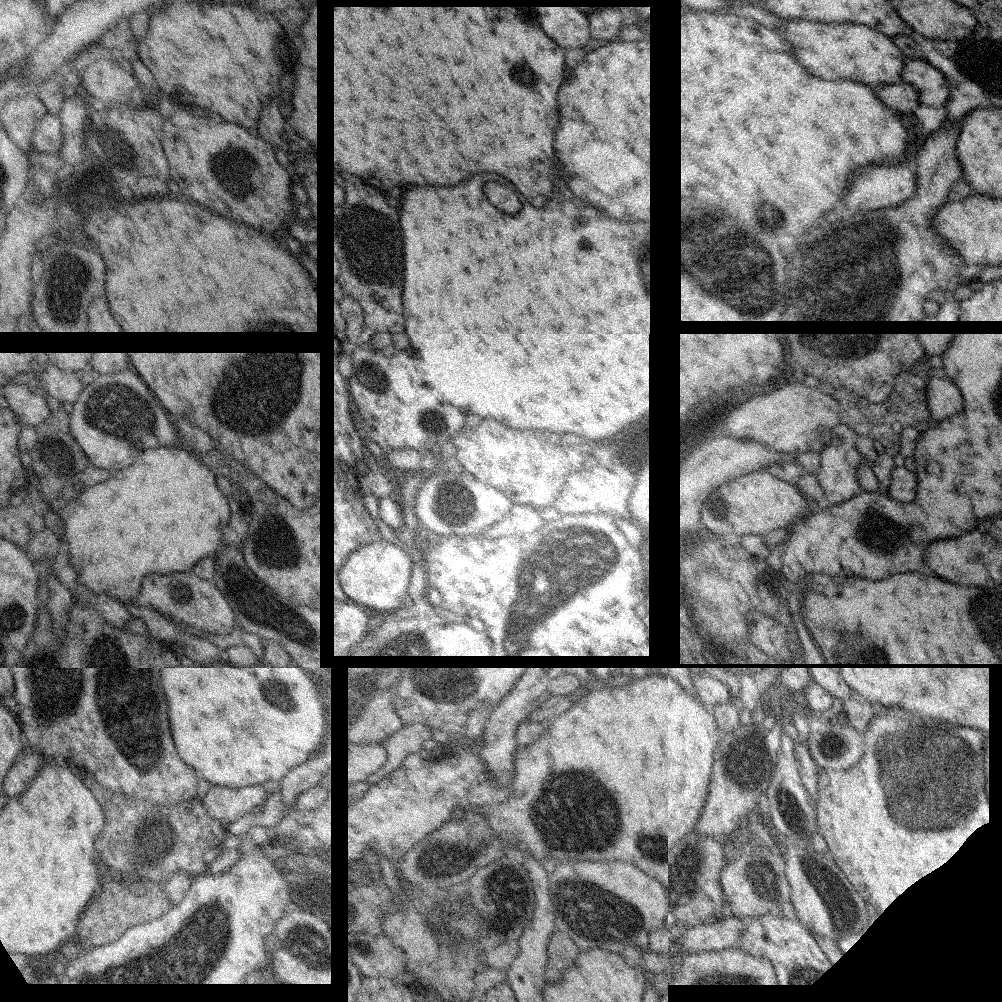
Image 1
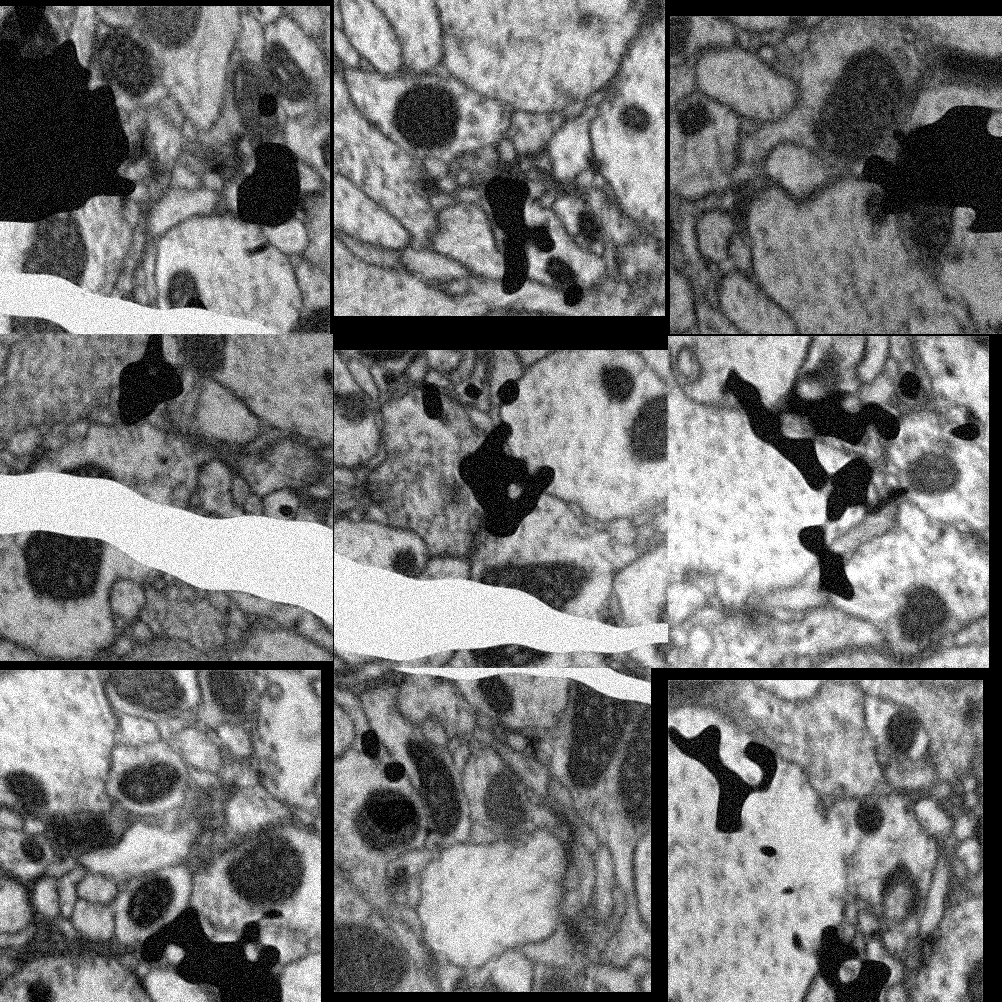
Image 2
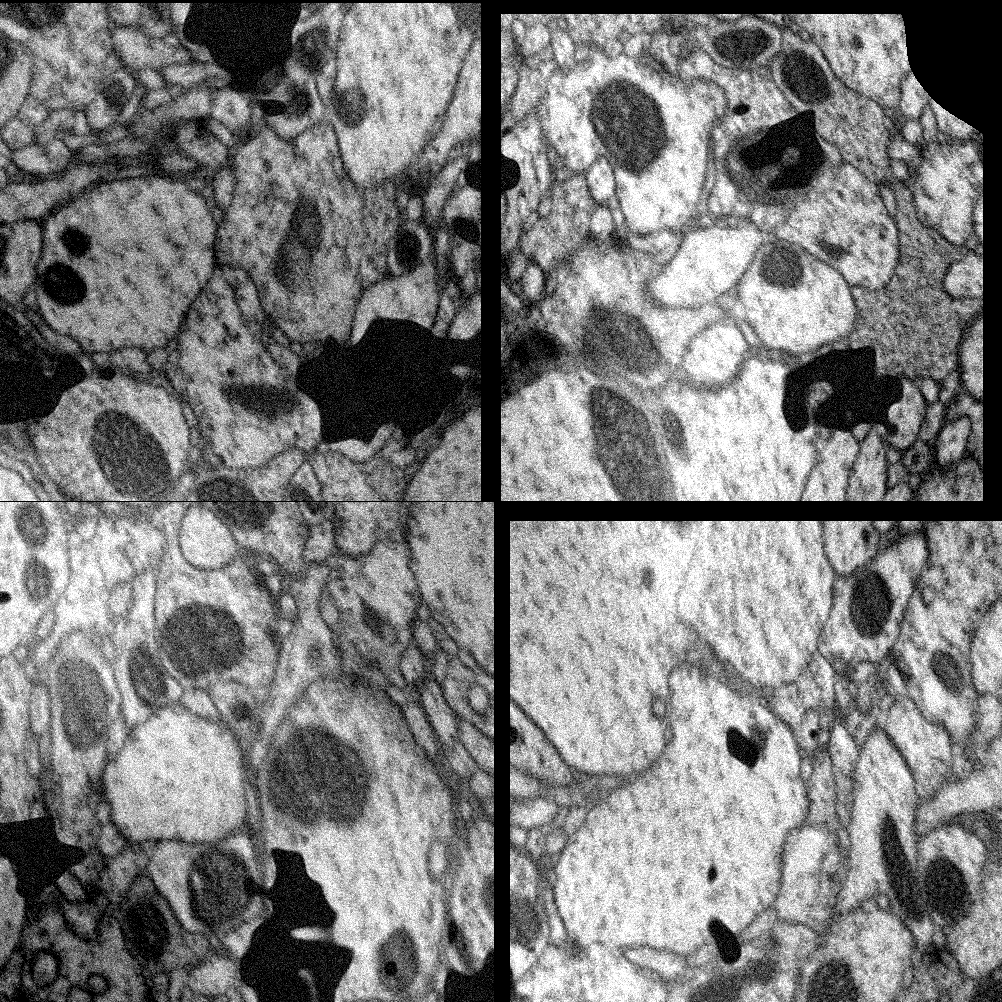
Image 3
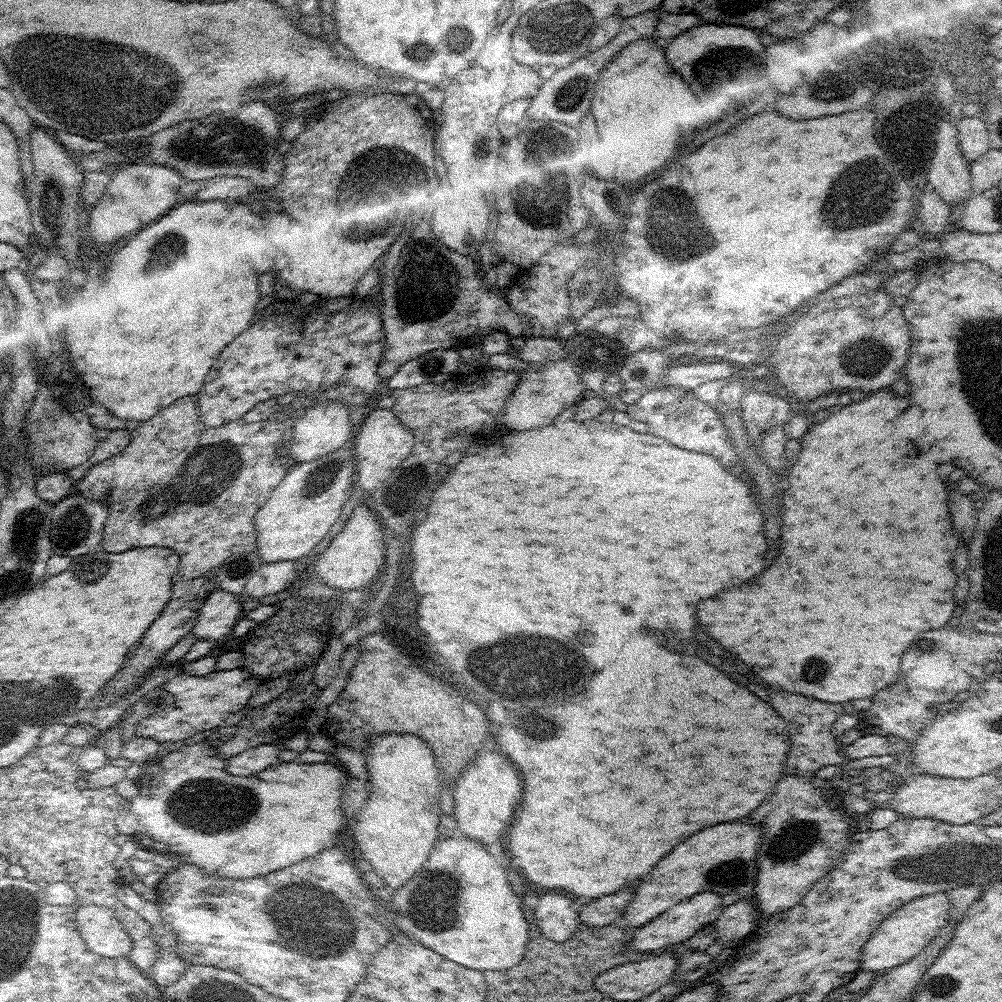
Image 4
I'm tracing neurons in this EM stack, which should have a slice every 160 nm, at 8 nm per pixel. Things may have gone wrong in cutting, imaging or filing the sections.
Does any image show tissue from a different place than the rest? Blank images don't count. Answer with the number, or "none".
none

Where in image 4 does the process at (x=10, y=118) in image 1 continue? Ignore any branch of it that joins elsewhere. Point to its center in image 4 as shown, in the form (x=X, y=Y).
(x=991, y=169)

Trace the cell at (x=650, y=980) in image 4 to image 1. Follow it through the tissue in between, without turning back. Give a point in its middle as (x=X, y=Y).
(x=936, y=16)

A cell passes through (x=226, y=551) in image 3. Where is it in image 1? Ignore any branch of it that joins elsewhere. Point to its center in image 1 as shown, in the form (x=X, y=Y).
(x=376, y=576)

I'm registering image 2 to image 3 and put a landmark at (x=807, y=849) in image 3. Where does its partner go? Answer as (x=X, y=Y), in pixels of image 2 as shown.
(x=650, y=248)

